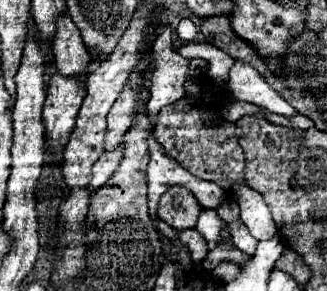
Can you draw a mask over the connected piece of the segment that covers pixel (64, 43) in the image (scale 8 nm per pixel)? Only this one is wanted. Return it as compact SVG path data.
M62 16L58 20L58 32L52 42L52 52L54 52L58 74L74 76L74 78L88 76L90 56L80 38L80 32L78 32L76 24L70 20L70 16Z

